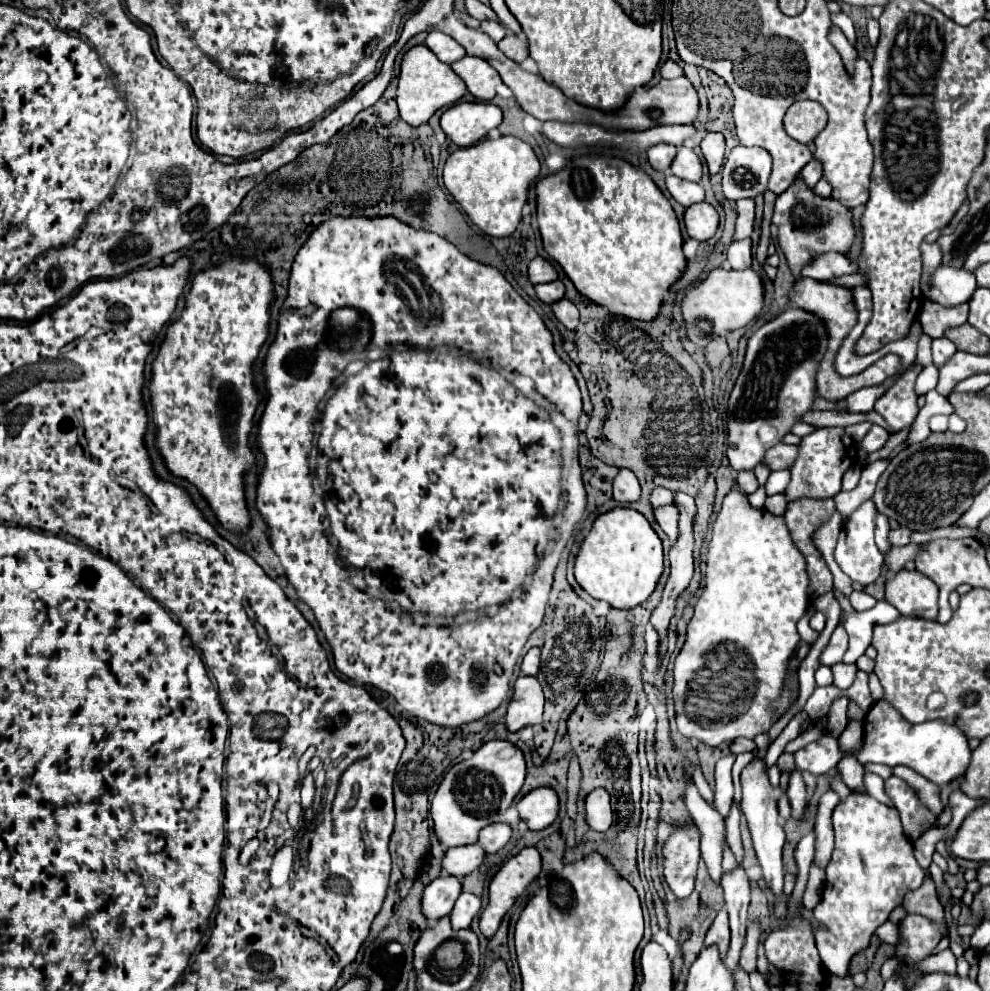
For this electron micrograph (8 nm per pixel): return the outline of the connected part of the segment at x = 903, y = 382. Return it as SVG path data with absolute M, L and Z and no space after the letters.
M912 364L910 370L888 390L888 398L878 398L874 410L882 414L882 418L894 428L902 430L904 426L910 426L918 414L914 394L914 382L916 376L924 370L922 364Z

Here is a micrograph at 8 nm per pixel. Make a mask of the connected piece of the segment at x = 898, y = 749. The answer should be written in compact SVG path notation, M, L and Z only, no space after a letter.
M884 700L876 702L872 710L866 714L864 744L860 750L854 752L854 756L858 758L860 764L876 762L876 764L886 764L890 768L908 766L938 786L946 786L956 778L964 776L970 764L968 740L964 738L964 734L960 734L960 730L940 720L910 724L900 716L900 712L894 706L890 706Z

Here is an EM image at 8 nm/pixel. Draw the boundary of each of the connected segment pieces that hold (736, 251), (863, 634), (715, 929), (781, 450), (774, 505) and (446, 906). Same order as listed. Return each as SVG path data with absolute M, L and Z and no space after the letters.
M750 238L740 240L740 242L732 242L728 246L728 266L734 270L744 270L750 268L752 264L752 242Z
M878 602L874 608L866 612L844 612L840 618L840 624L844 624L848 636L852 638L852 664L858 660L864 650L870 646L872 630L878 624L890 624L900 616L896 608L888 608L886 602Z
M720 910L716 920L712 922L708 934L706 934L706 946L718 946L720 958L726 956L730 944L730 928L728 928L728 914L726 910Z
M776 444L770 450L766 450L762 464L768 466L772 472L774 470L784 470L790 468L792 462L796 460L796 446L788 446L788 444Z
M776 494L776 496L768 496L766 498L766 510L776 514L776 516L782 516L784 510L786 510L786 496L784 494Z
M440 876L436 878L436 882L430 882L422 894L422 914L426 916L426 920L436 922L442 916L448 916L460 892L462 892L462 884L458 878Z

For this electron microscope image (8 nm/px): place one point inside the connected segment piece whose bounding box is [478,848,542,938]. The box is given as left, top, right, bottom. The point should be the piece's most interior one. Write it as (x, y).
(516, 873)

